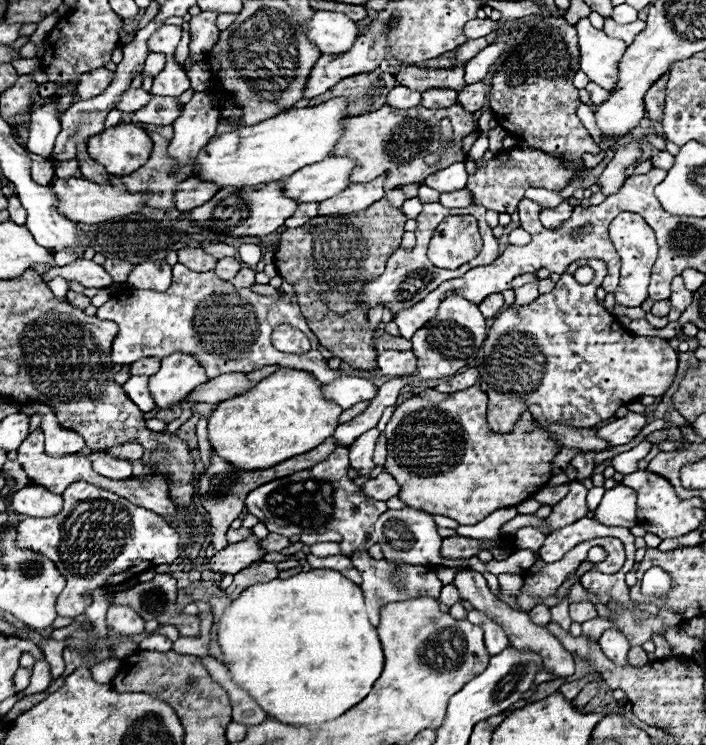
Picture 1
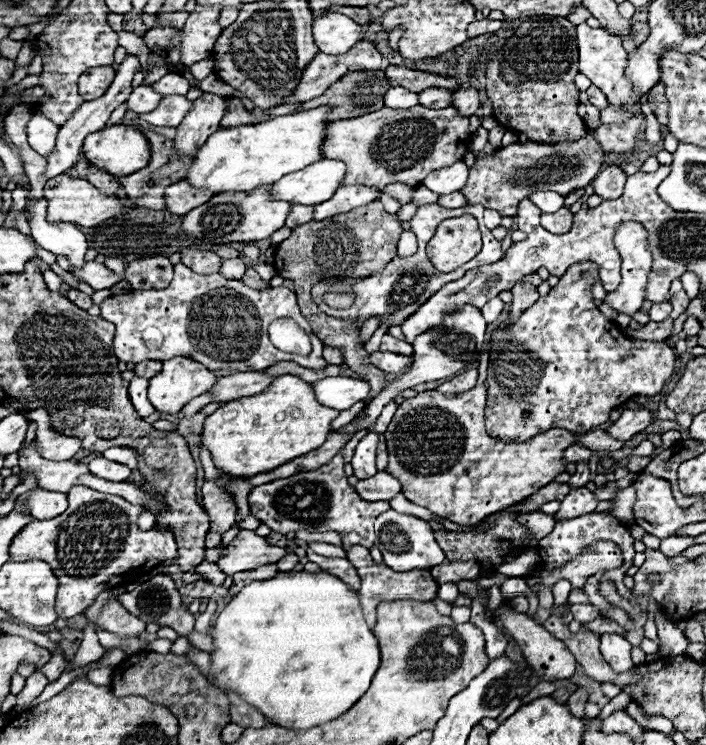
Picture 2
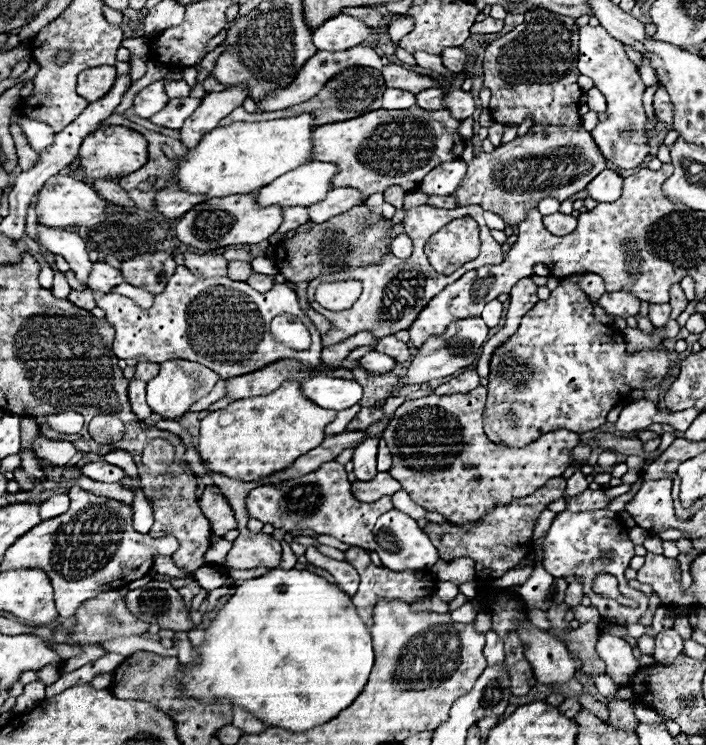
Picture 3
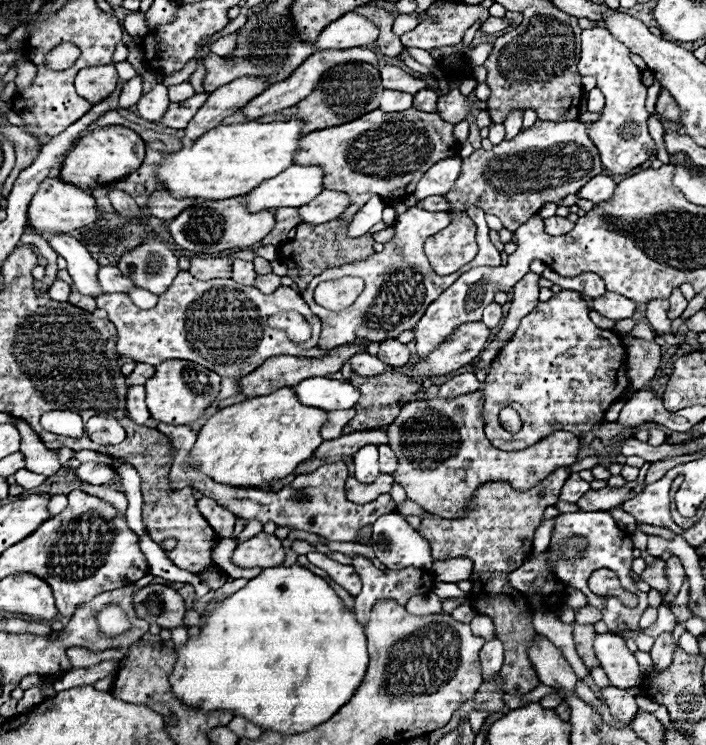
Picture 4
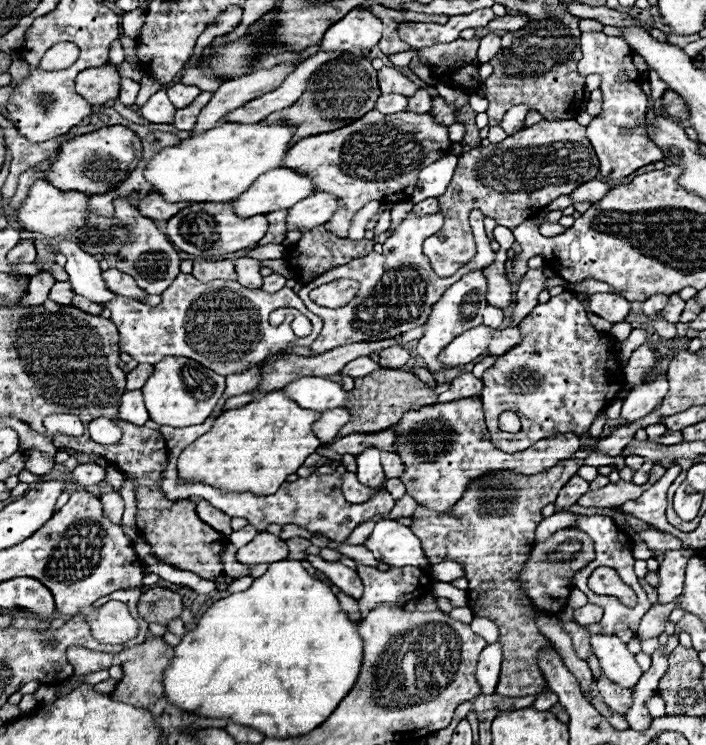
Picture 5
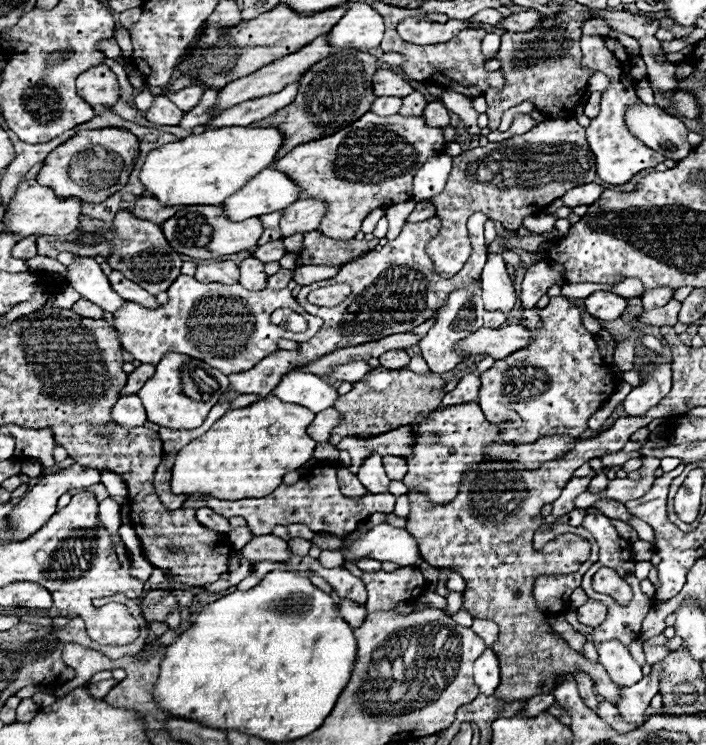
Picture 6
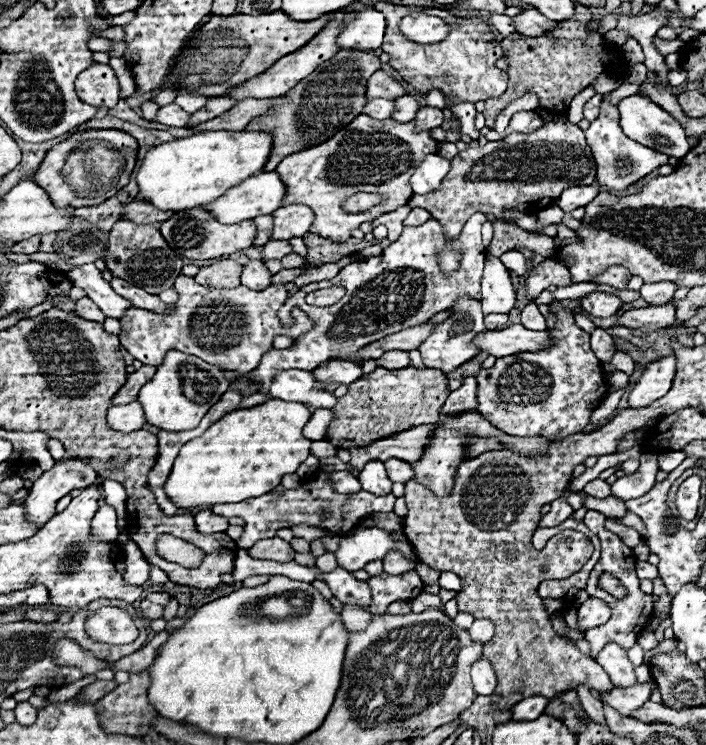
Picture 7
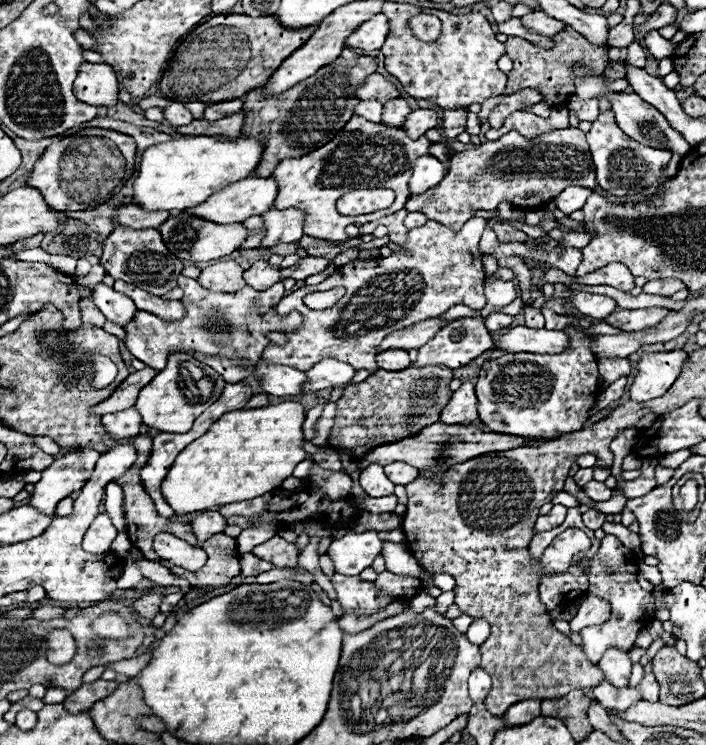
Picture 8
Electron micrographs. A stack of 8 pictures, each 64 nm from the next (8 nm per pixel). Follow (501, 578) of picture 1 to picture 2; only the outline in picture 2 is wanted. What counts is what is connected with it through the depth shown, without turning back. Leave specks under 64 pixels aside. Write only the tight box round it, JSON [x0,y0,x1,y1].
[500,577,538,616]

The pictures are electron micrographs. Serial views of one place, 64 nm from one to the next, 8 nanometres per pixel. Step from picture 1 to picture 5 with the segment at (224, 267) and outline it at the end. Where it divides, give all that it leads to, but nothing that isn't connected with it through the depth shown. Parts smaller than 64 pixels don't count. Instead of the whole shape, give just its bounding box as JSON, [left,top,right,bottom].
[236,258,262,290]

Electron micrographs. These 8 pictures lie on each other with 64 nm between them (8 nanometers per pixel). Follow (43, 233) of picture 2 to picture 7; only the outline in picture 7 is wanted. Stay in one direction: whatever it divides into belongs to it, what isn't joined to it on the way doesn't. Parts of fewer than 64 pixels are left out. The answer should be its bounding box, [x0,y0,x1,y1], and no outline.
[66,264,132,320]

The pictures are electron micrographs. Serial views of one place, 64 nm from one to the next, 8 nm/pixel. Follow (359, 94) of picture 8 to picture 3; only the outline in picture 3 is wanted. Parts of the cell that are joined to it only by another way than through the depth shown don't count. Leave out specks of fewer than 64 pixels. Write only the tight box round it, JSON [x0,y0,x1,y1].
[382,64,440,94]

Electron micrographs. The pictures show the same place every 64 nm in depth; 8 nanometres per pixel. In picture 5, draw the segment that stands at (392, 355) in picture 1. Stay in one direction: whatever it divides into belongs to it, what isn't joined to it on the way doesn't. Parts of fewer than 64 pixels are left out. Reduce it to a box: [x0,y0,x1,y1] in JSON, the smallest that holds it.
[340,356,380,378]

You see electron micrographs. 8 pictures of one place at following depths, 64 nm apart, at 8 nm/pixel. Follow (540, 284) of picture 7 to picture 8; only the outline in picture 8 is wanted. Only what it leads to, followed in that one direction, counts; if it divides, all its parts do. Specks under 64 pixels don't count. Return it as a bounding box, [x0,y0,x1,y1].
[542,268,574,284]

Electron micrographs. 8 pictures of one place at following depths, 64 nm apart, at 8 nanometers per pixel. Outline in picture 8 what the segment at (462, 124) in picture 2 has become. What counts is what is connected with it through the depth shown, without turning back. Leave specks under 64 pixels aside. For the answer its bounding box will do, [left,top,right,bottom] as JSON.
[272,116,430,240]

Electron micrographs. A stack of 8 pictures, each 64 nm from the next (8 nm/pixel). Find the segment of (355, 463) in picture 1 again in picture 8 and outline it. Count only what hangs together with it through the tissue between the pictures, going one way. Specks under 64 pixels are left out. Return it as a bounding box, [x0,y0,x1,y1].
[360,464,394,498]

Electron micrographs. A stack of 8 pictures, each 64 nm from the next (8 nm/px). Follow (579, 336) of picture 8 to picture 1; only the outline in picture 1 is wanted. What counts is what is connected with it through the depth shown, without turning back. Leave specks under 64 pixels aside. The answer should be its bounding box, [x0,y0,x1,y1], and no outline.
[482,260,678,432]

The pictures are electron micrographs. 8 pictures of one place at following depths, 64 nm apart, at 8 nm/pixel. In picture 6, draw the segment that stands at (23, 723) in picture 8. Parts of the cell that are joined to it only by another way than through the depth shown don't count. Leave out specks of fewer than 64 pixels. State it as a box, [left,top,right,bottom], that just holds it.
[16,698,38,722]

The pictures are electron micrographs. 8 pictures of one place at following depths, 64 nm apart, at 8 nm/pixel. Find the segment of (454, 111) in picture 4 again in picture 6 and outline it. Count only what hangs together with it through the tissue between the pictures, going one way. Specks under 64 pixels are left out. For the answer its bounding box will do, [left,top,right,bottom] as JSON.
[424,102,450,128]

